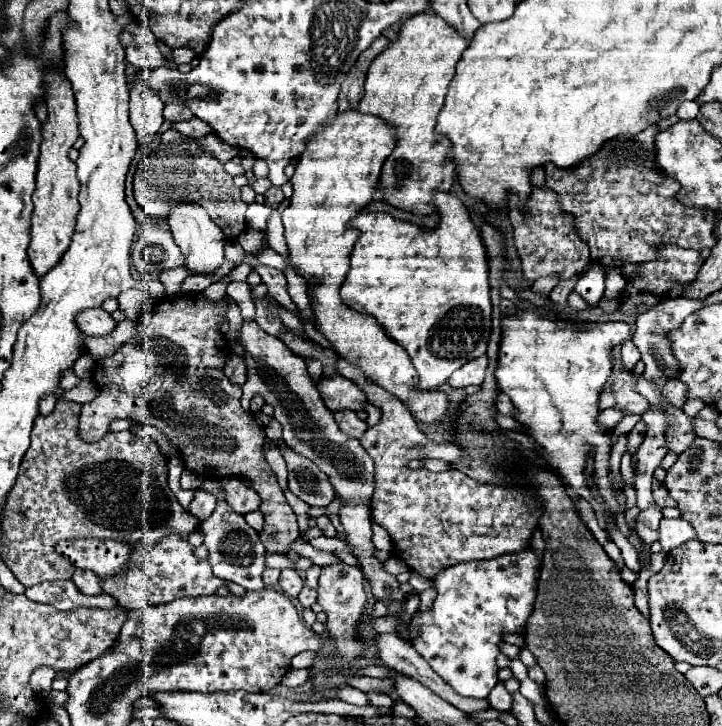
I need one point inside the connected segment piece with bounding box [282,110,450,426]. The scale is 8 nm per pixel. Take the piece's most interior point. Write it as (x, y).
(335, 177)

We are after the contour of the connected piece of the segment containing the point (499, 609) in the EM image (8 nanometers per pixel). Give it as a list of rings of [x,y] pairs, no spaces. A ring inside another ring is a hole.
[[[528,546],[522,552],[502,554],[494,560],[462,562],[434,576],[436,600],[430,610],[418,610],[412,618],[410,644],[460,696],[488,698],[496,686],[500,642],[506,634],[522,634],[534,610],[538,566],[540,558]]]

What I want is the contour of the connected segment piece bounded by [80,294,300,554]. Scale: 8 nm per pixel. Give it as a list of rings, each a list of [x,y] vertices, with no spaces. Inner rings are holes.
[[[202,294],[192,296],[180,296],[180,298],[160,298],[152,312],[144,312],[140,316],[140,330],[136,338],[132,338],[128,344],[124,344],[114,356],[100,360],[98,368],[110,370],[122,370],[126,372],[126,388],[120,388],[116,382],[108,378],[108,386],[102,386],[102,392],[88,404],[82,404],[80,412],[80,434],[86,440],[98,440],[102,438],[110,428],[110,422],[114,418],[130,418],[148,426],[158,428],[164,432],[164,436],[178,448],[184,466],[190,472],[196,472],[198,476],[206,478],[224,478],[224,476],[242,476],[250,482],[250,486],[260,494],[262,504],[260,512],[264,514],[266,526],[260,532],[260,538],[268,552],[272,554],[288,554],[292,550],[292,544],[300,538],[300,530],[296,524],[296,514],[286,502],[282,488],[278,486],[273,473],[264,464],[262,454],[262,442],[264,442],[264,428],[240,408],[240,396],[242,386],[234,384],[232,380],[226,380],[224,374],[224,362],[226,362],[226,338],[218,330],[218,320],[226,316],[226,304],[224,300],[216,306],[202,298]]]

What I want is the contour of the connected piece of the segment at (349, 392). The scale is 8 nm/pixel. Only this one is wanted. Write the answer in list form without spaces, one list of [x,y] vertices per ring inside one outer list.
[[[322,376],[322,382],[318,384],[318,392],[324,400],[324,404],[336,412],[336,410],[354,410],[360,412],[368,404],[366,394],[354,384],[352,380],[344,376]]]

